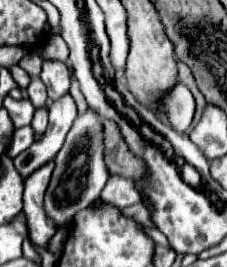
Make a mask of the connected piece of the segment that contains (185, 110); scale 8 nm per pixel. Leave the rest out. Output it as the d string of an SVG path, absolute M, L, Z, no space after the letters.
M183 83L173 87L173 91L163 99L161 107L163 107L165 115L167 115L169 125L177 133L187 131L187 127L191 125L193 113L195 113L195 99L193 99L193 95L189 93L189 89Z

